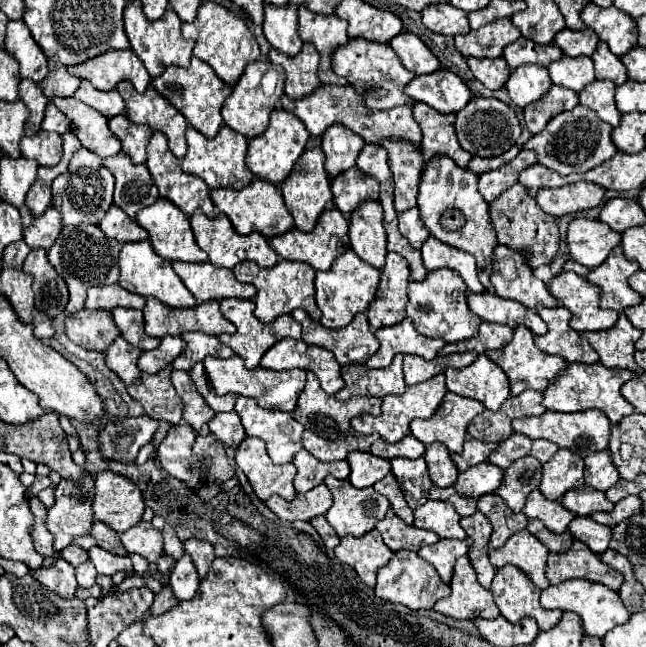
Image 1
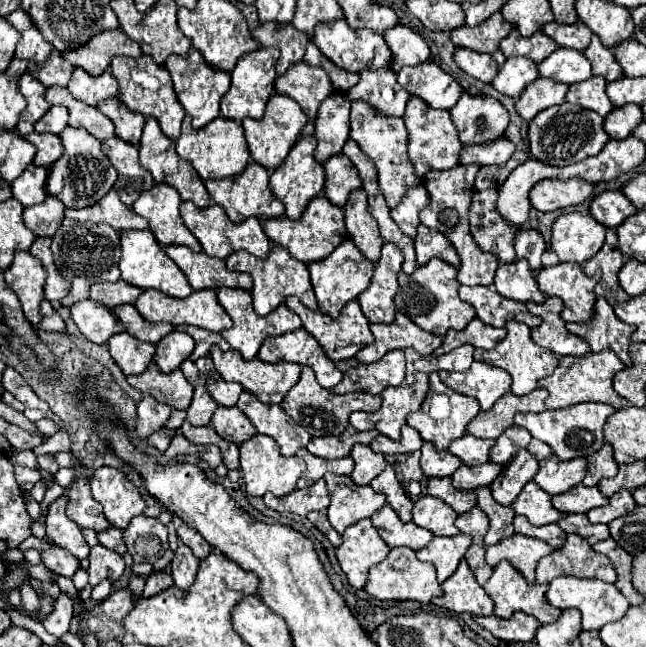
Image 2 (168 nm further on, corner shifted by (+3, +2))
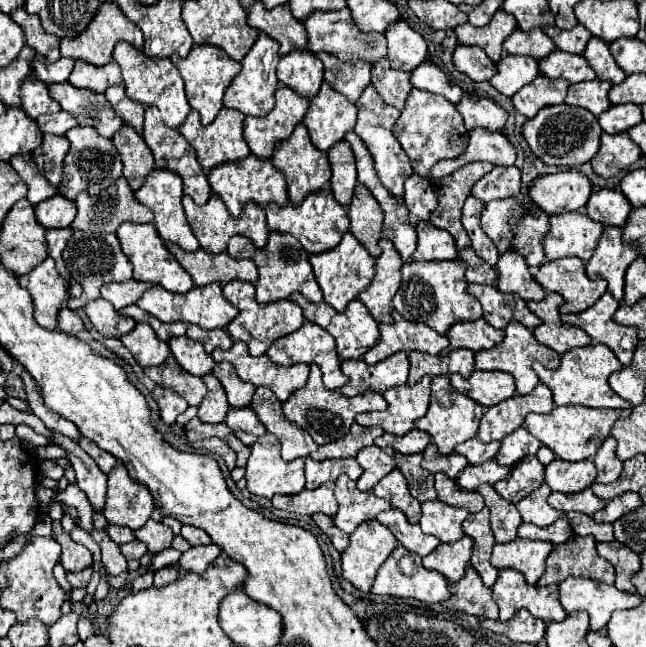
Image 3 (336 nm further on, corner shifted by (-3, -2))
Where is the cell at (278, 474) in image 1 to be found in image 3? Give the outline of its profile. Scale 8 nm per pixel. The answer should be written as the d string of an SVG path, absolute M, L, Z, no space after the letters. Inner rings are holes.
M266 433L252 445L252 453L246 463L246 481L248 491L258 497L272 499L274 495L296 495L304 489L304 459L294 459L290 463L284 461L280 457L280 441L272 433Z

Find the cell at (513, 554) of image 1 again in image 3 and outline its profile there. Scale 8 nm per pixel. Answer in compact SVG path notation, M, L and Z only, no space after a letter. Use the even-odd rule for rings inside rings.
M518 537L512 543L496 543L490 563L496 569L516 569L526 577L530 585L536 585L536 581L546 569L546 559L552 549L554 545L548 541L532 541Z

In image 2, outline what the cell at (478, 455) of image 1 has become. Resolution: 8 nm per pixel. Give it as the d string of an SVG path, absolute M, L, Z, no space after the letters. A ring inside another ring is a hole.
M464 433L460 439L452 441L450 451L462 459L462 463L474 467L488 461L488 451L494 445L492 439L476 439L470 433Z

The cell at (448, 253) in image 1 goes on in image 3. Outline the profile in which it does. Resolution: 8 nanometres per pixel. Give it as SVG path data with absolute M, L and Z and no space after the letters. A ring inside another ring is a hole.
M420 221L416 225L418 247L412 255L414 261L442 261L442 259L458 259L456 243L448 231L434 227L430 221Z

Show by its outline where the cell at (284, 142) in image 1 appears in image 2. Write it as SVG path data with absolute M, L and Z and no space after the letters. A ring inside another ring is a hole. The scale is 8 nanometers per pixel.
M278 93L272 95L268 105L266 105L266 113L260 121L250 119L250 117L242 121L246 141L248 141L248 151L250 151L252 159L266 169L276 169L280 165L280 161L286 159L288 149L296 143L296 139L298 139L302 127L306 125L306 121L308 121L306 113L300 109L300 105L294 99L278 95Z

